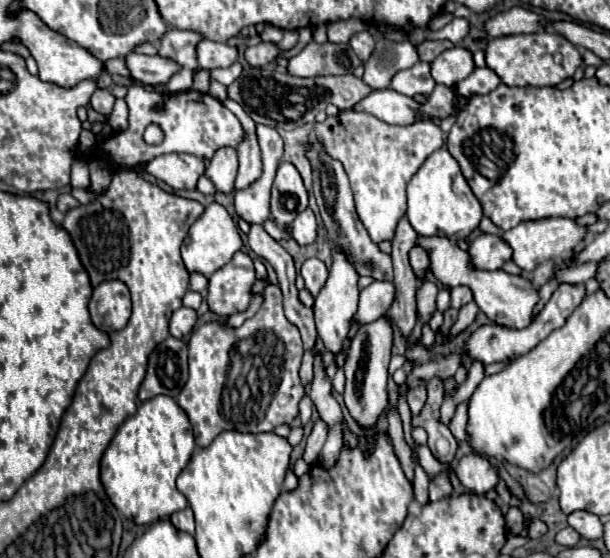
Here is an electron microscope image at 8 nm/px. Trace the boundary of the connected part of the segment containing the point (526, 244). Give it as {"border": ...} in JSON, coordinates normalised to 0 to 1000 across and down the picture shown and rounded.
{"border":[[[893,391],[893,394],[864,394],[848,401],[848,409],[838,409],[834,416],[821,419],[821,430],[828,430],[828,437],[838,441],[841,459],[838,466],[854,480],[854,484],[877,484],[880,473],[890,473],[897,466],[907,462],[926,462],[939,452],[939,444],[956,434],[956,427],[962,423],[959,409],[943,401],[936,391]]]}

